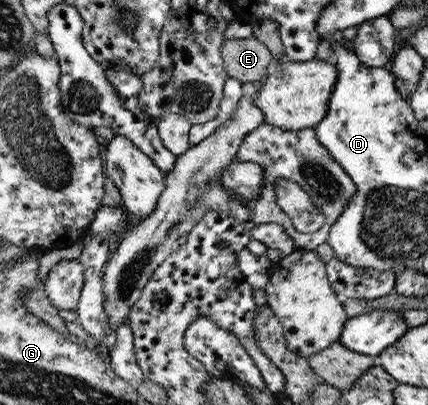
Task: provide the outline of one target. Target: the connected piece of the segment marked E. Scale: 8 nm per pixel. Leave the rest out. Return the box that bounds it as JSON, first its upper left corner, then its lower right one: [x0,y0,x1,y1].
[220,36,274,83]

